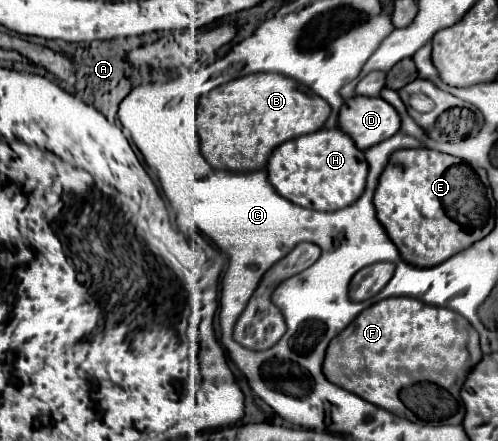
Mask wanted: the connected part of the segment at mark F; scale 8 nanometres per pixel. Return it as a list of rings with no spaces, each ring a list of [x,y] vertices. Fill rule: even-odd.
[[[402,296],[402,298],[380,300],[370,308],[362,310],[362,314],[358,314],[356,320],[352,320],[348,328],[330,342],[324,360],[324,376],[332,384],[348,392],[354,392],[362,400],[376,404],[378,408],[384,408],[410,422],[460,424],[464,418],[460,388],[470,368],[474,368],[478,360],[482,360],[478,332],[472,328],[472,324],[466,318],[448,308],[430,306],[416,298]]]

